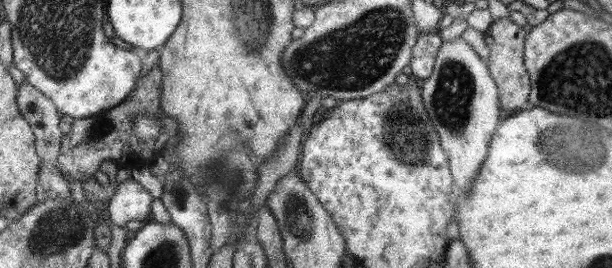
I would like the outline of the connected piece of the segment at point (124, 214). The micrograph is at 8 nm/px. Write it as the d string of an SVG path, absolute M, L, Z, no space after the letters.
M135 179L123 181L109 207L112 223L120 227L125 227L129 221L143 223L151 215L153 199L155 197Z

